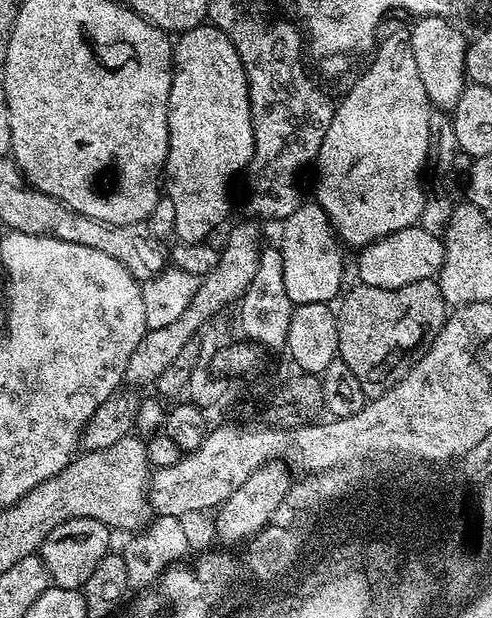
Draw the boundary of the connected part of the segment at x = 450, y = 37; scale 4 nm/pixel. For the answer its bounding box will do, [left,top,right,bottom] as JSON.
[409,17,469,112]

